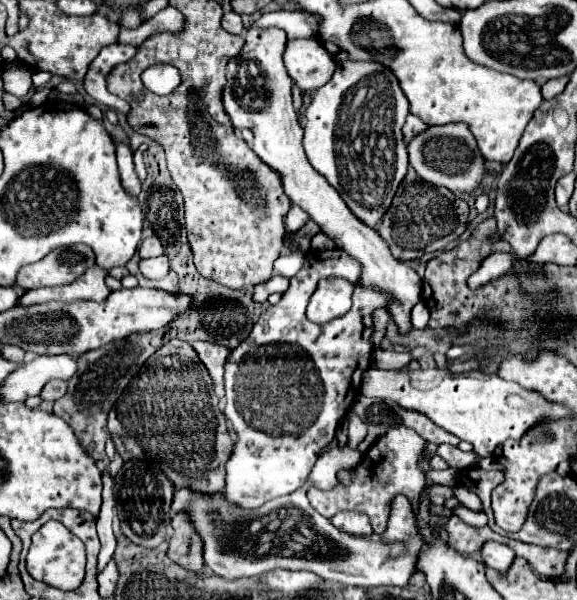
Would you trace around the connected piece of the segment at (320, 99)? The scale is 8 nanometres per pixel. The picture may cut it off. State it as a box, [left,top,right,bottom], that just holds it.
[303,62,409,230]

